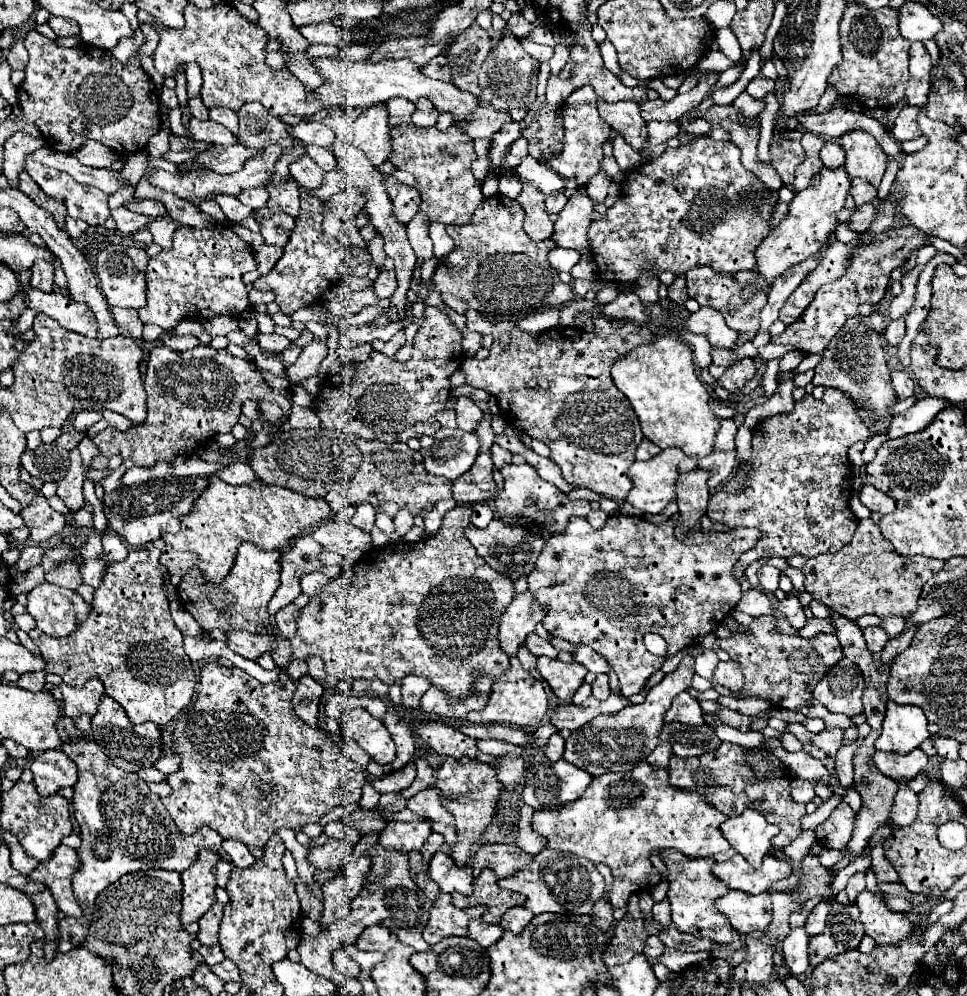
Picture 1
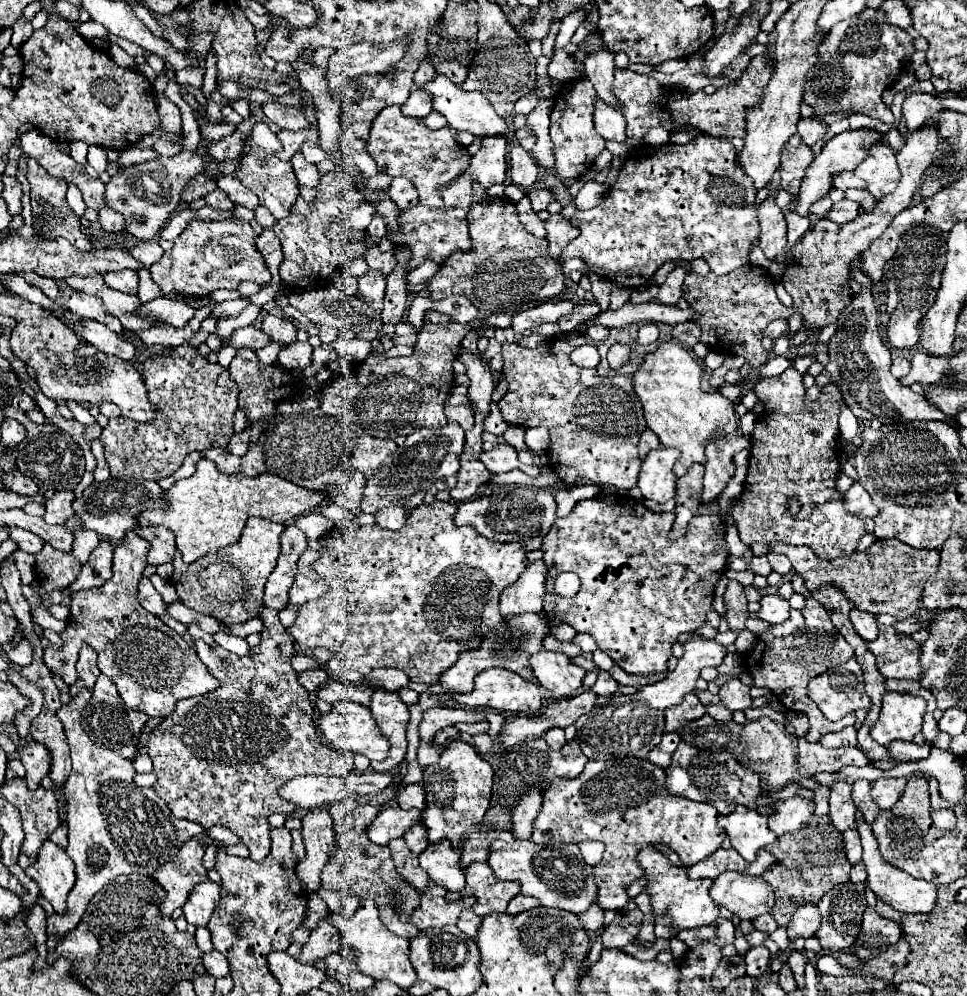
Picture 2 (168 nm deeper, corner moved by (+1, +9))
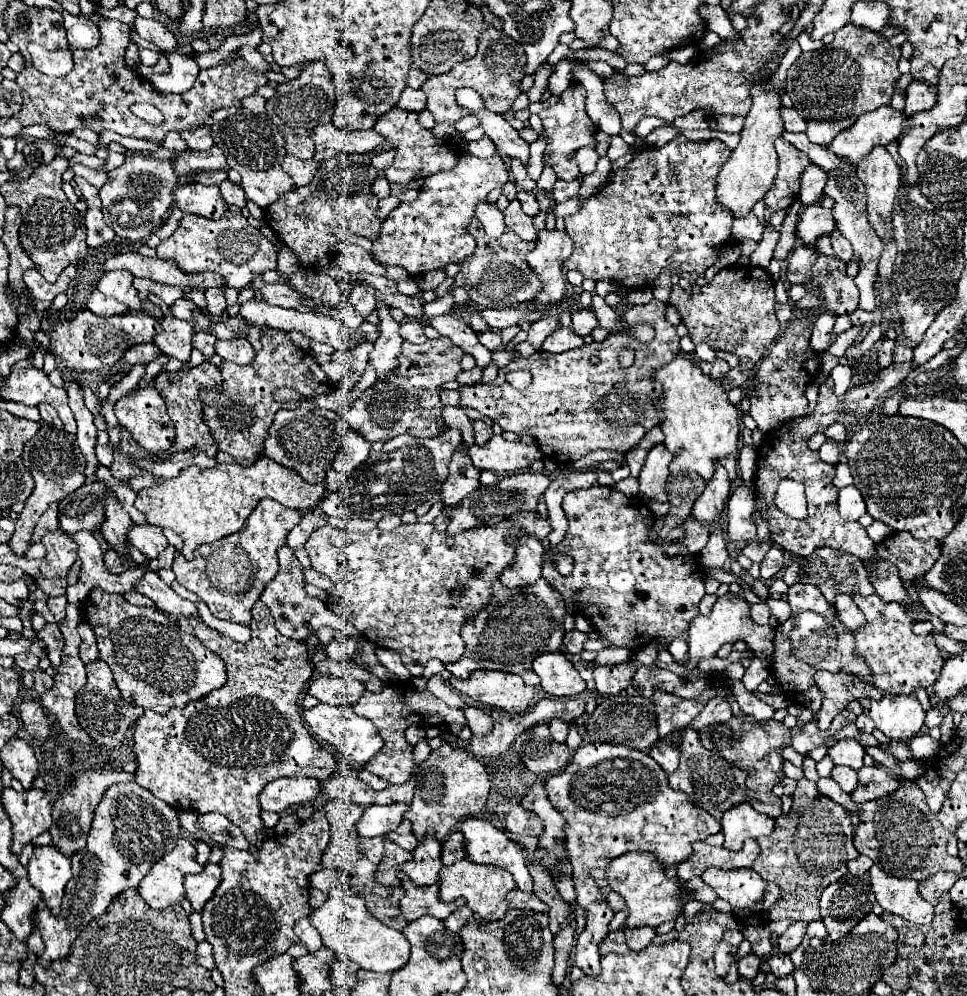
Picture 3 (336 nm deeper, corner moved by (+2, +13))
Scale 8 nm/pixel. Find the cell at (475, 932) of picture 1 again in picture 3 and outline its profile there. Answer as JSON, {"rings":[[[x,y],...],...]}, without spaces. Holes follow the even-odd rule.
{"rings":[[[462,906],[460,910],[456,910],[454,914],[450,914],[446,920],[444,920],[444,924],[446,924],[446,928],[448,930],[452,930],[452,932],[458,932],[458,930],[462,930],[462,926],[468,922],[468,918],[472,916],[472,912],[466,908],[466,906]]]}

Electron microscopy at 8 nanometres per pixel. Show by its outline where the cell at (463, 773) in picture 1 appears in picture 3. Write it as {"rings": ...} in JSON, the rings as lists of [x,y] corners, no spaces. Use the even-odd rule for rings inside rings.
{"rings":[[[444,742],[438,750],[432,750],[428,760],[420,764],[416,774],[416,794],[414,804],[404,814],[412,822],[416,838],[422,842],[430,830],[434,832],[454,832],[464,818],[476,818],[486,806],[490,780],[486,766],[468,750],[460,746],[450,746]]]}

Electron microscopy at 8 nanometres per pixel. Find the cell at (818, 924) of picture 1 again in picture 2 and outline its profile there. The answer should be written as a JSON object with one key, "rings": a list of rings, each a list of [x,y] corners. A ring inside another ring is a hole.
{"rings":[[[805,904],[793,914],[787,926],[787,936],[791,942],[797,938],[811,938],[819,930],[819,924],[821,924],[821,914],[817,906]]]}

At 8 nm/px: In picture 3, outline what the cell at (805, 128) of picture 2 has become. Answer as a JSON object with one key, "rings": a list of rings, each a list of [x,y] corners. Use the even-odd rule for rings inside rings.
{"rings":[[[780,108],[780,114],[782,114],[782,122],[784,122],[784,128],[788,132],[806,132],[806,122],[804,118],[800,118],[798,110],[796,108]]]}

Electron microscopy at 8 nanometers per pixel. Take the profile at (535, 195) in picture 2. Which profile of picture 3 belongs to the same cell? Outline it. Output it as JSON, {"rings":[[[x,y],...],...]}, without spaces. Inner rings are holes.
{"rings":[[[518,192],[518,200],[522,202],[522,210],[530,216],[536,216],[540,212],[540,206],[538,206],[538,200],[534,196],[534,192]]]}

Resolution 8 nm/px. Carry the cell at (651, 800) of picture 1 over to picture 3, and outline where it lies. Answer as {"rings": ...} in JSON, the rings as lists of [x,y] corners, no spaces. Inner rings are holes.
{"rings":[[[584,744],[576,750],[570,764],[546,778],[546,792],[550,804],[564,816],[564,848],[568,852],[570,864],[574,868],[574,882],[576,882],[576,902],[586,912],[586,930],[576,940],[574,962],[586,974],[596,976],[600,972],[600,942],[608,934],[608,924],[614,918],[614,910],[608,902],[582,902],[582,890],[586,880],[590,880],[590,868],[596,868],[600,862],[618,858],[618,854],[630,850],[648,850],[658,856],[662,864],[680,864],[684,858],[692,854],[692,842],[706,840],[708,836],[720,832],[720,822],[714,820],[706,810],[692,804],[692,800],[668,786],[666,772],[660,768],[656,760],[652,760],[646,752],[632,750],[626,746],[612,746],[612,744]]]}

